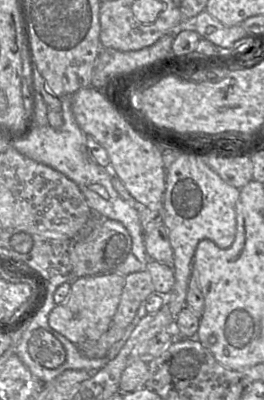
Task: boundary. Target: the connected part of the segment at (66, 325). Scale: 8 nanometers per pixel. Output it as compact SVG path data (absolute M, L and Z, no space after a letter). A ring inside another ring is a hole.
M98 274L74 279L66 299L49 313L48 324L73 344L98 340L110 327L125 285L125 276Z

